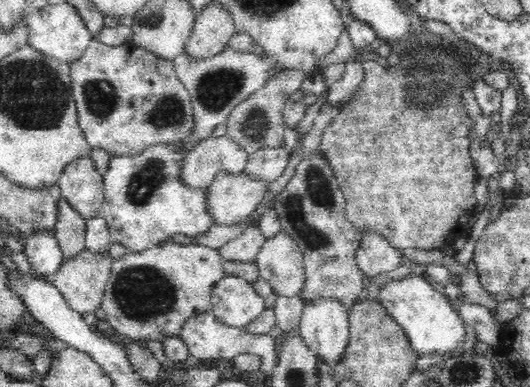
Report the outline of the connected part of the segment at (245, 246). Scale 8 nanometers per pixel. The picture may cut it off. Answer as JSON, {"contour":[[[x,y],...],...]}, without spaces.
{"contour":[[[253,223],[235,234],[218,248],[220,256],[227,260],[254,261],[260,244],[265,240],[265,234],[258,223]]]}

